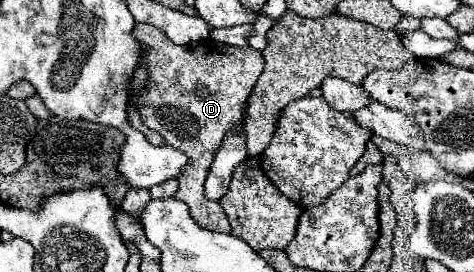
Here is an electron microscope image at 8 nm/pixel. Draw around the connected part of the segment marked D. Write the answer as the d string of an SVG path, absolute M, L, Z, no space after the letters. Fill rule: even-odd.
M138 23L132 35L148 49L146 65L150 65L150 79L144 93L138 97L142 121L150 129L158 131L166 145L172 145L190 157L190 163L178 179L180 189L174 197L190 207L192 217L204 229L230 233L224 209L204 195L204 179L220 141L232 127L236 127L238 117L242 117L244 101L264 69L262 53L252 47L218 45L218 41L210 39L202 43L174 45L158 27L146 23Z

